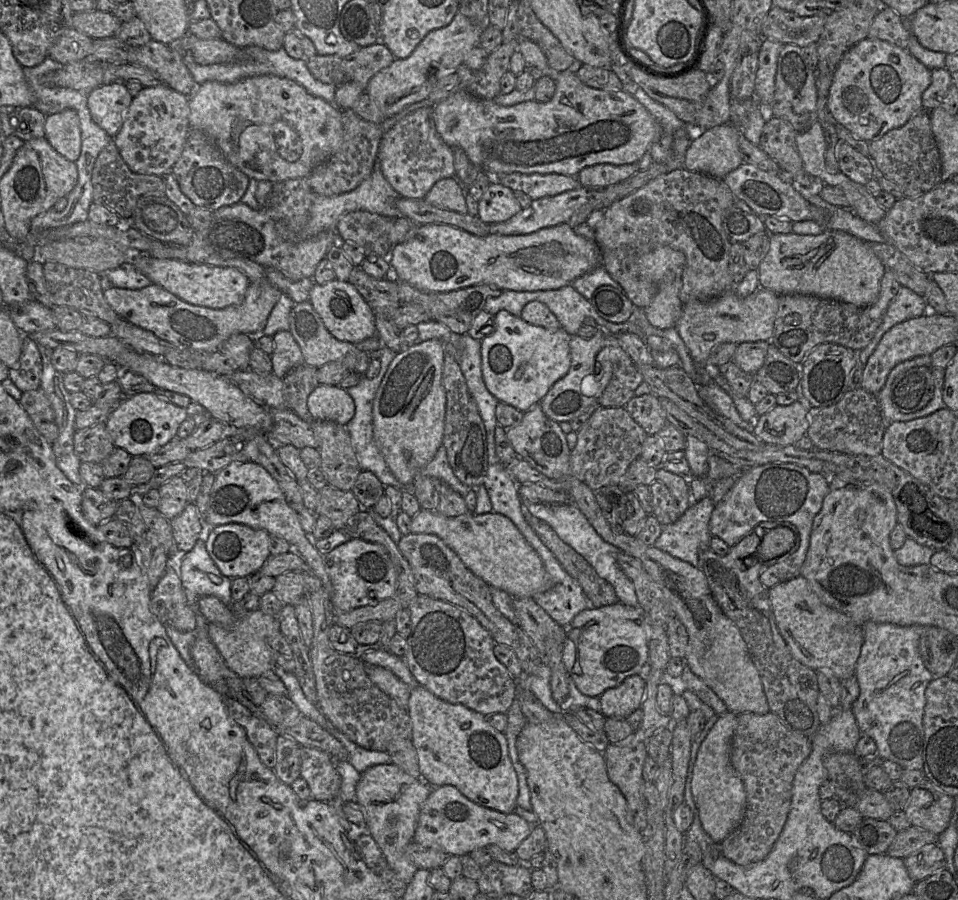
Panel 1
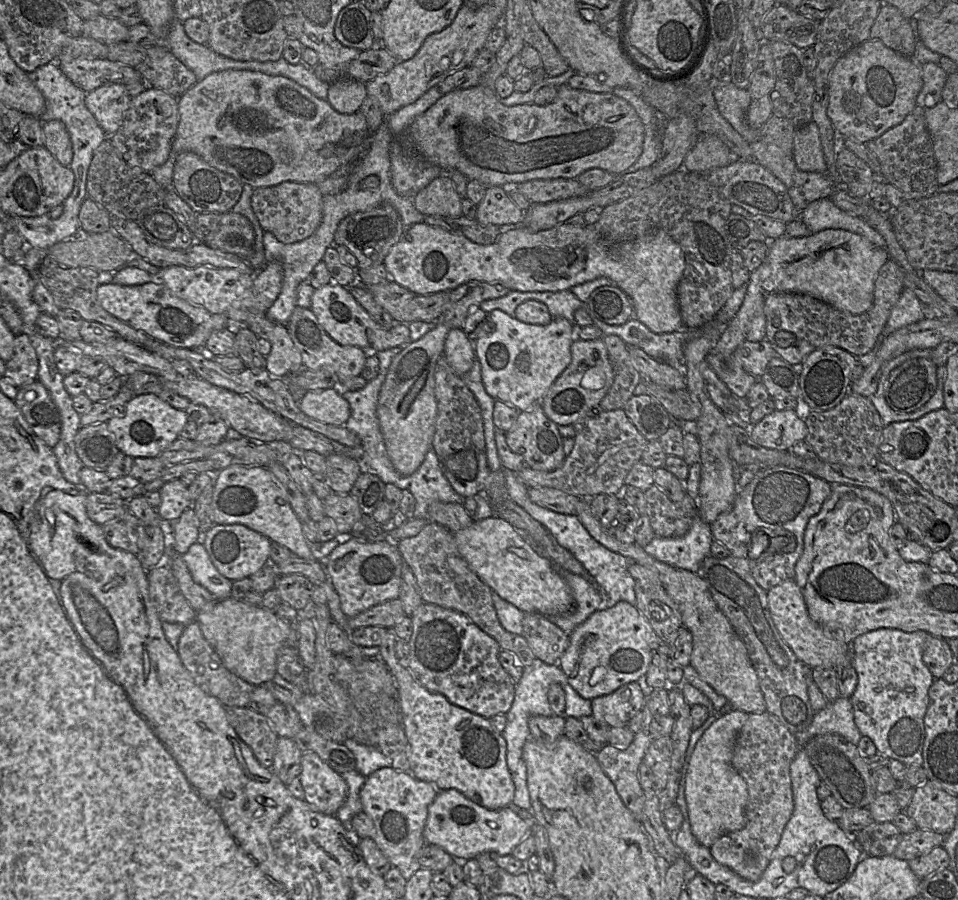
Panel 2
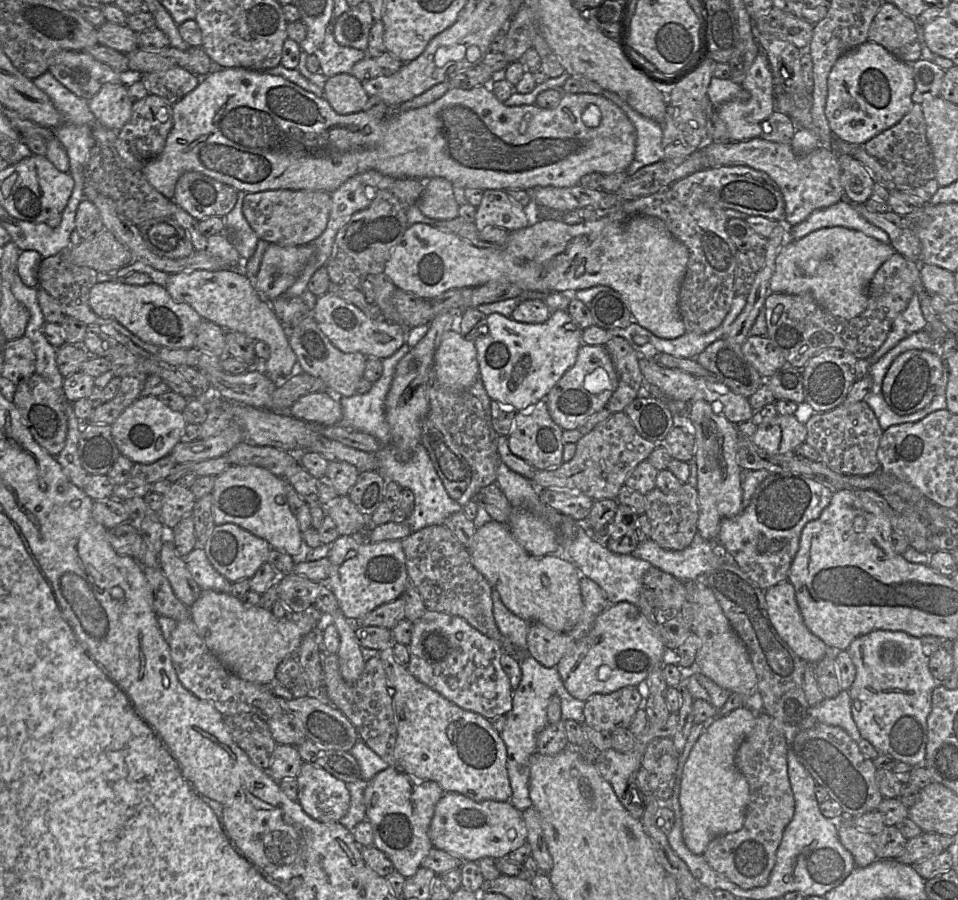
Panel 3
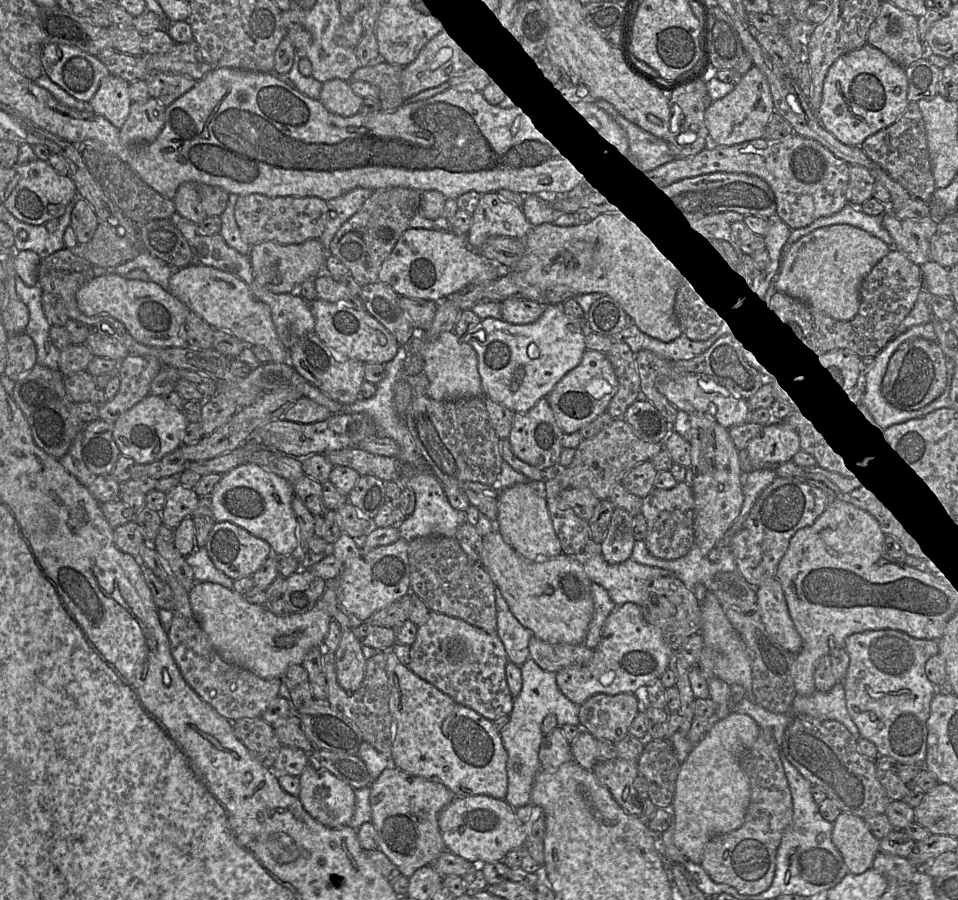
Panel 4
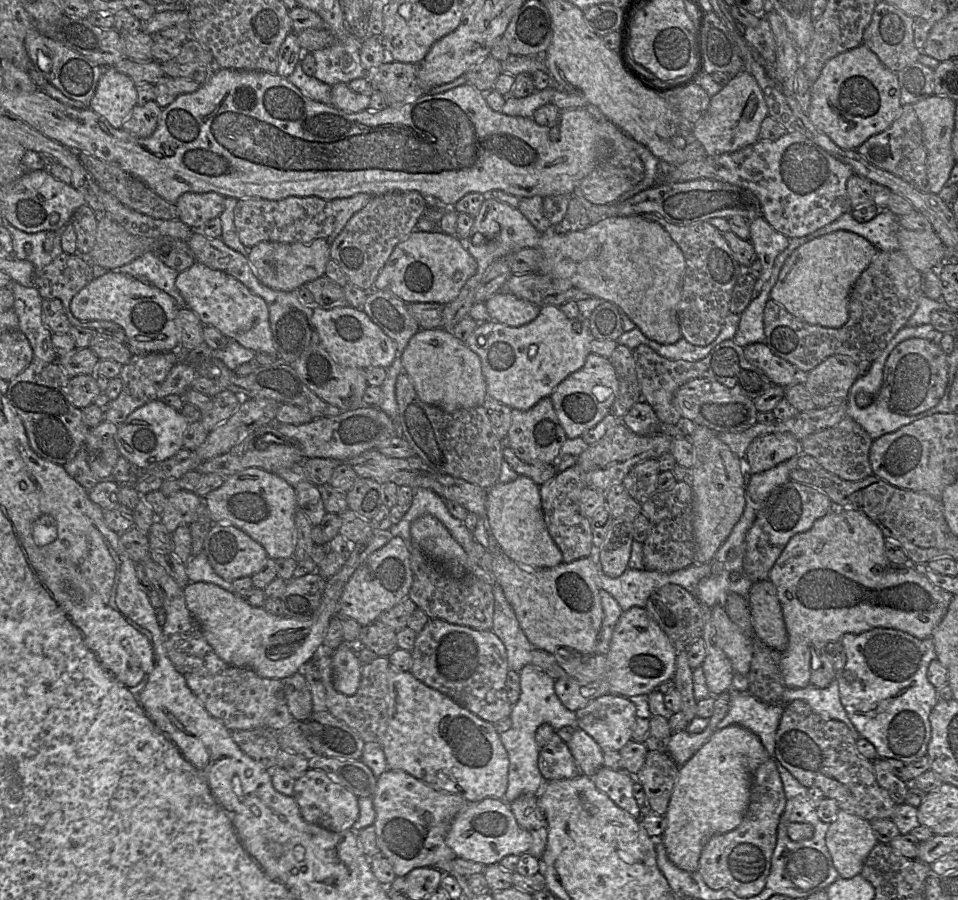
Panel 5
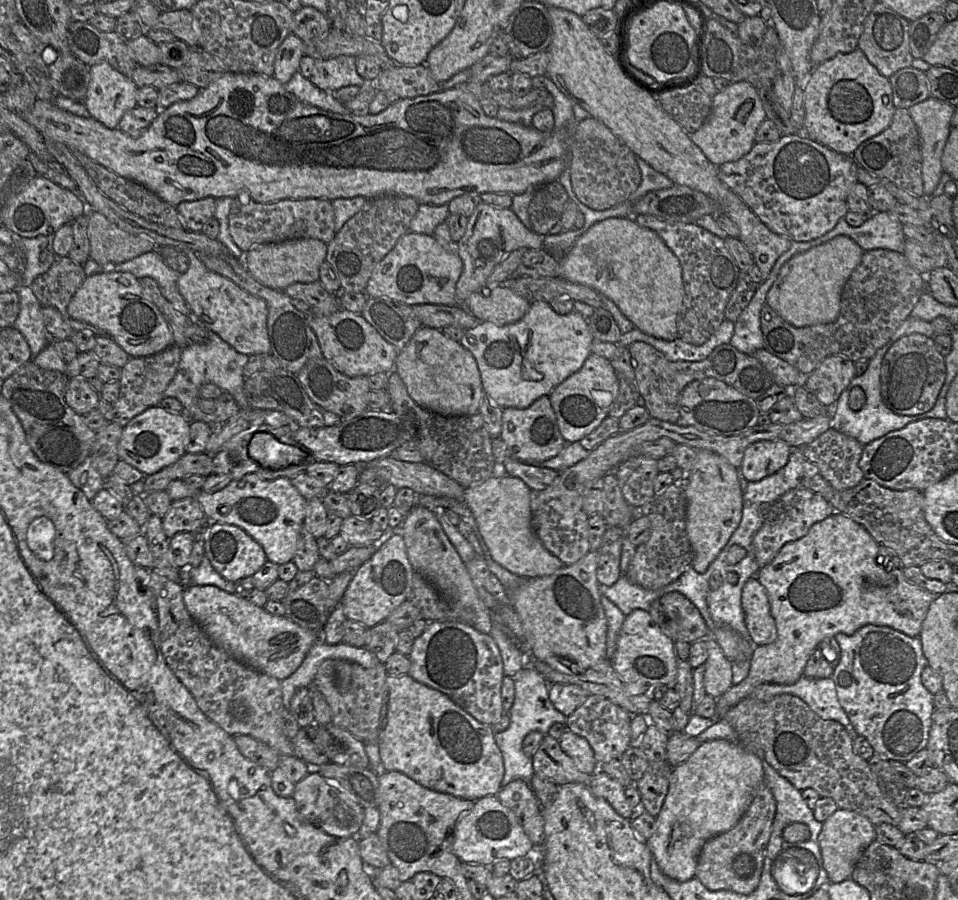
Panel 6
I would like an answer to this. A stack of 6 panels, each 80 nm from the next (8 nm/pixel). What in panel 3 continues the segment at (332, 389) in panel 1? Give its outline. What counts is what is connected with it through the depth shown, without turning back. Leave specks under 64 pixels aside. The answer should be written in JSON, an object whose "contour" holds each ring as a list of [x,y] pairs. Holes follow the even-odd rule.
{"contour":[[[328,392],[311,393],[300,397],[289,409],[292,417],[308,423],[337,425],[343,417],[342,406]]]}

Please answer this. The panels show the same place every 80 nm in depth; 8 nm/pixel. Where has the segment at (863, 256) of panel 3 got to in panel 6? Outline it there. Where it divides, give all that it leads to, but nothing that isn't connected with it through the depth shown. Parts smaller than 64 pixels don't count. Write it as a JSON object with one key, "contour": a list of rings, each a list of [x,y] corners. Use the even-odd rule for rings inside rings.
{"contour":[[[838,235],[788,260],[769,289],[766,303],[794,327],[835,322],[840,313],[843,287],[859,265],[864,250],[851,238]]]}

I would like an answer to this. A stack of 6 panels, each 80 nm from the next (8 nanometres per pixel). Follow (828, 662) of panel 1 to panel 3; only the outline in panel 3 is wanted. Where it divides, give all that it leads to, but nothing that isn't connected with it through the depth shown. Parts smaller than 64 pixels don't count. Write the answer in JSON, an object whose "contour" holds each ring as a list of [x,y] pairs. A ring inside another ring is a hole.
{"contour":[[[788,580],[765,590],[765,600],[769,619],[778,635],[801,659],[816,664],[828,654],[828,646],[806,627],[796,601],[795,589]]]}

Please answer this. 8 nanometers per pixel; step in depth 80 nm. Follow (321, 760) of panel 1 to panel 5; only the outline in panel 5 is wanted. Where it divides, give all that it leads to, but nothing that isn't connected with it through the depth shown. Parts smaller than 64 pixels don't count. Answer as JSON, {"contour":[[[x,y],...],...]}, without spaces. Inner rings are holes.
{"contour":[[[309,768],[296,779],[293,797],[305,821],[332,832],[352,829],[359,816],[358,797],[321,770]]]}

